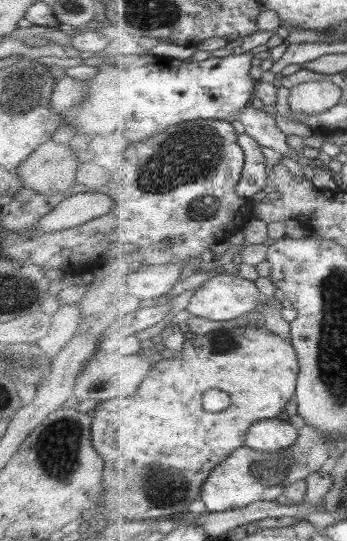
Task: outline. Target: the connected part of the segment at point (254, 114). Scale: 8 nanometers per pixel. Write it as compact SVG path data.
M250 106L242 112L240 121L246 127L246 133L257 139L263 146L273 148L281 154L288 153L288 151L299 154L299 150L293 150L288 144L290 142L289 135L280 130L278 123L276 123L276 117L266 113L264 109L254 109L254 107Z

